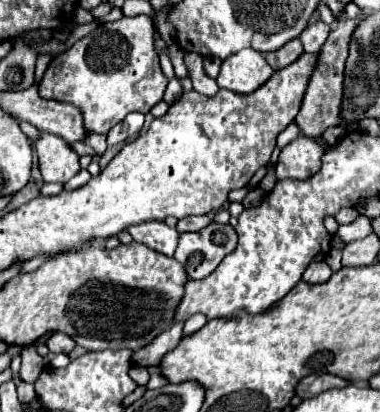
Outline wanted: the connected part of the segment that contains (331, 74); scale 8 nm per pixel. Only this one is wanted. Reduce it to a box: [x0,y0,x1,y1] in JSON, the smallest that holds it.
[295,19,357,137]

